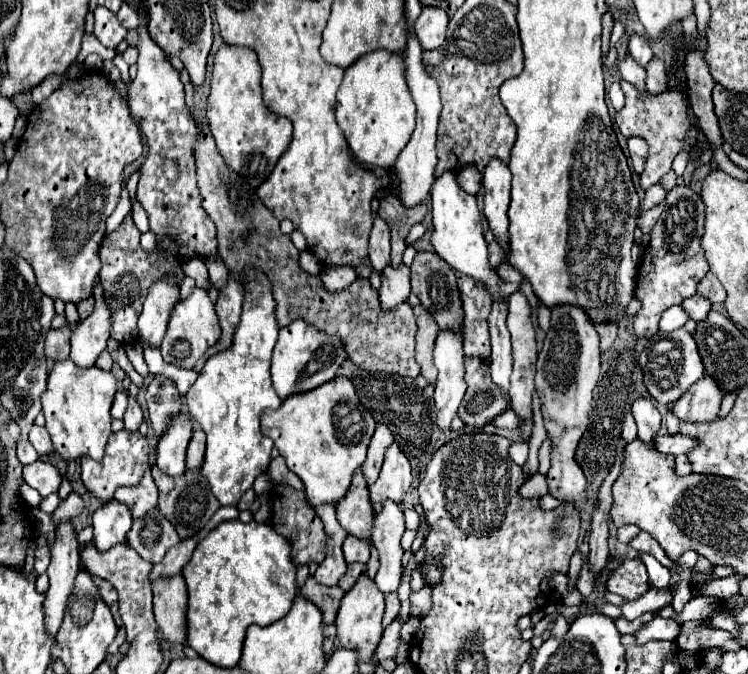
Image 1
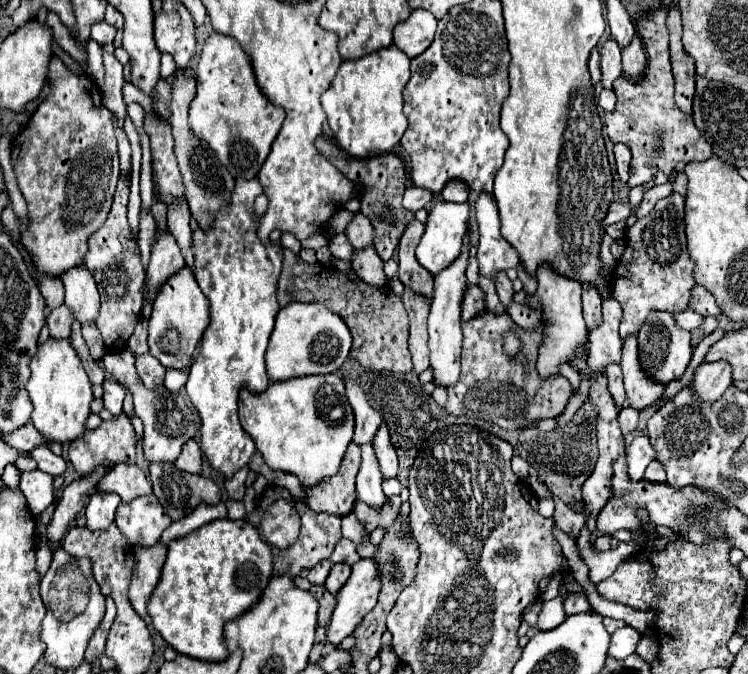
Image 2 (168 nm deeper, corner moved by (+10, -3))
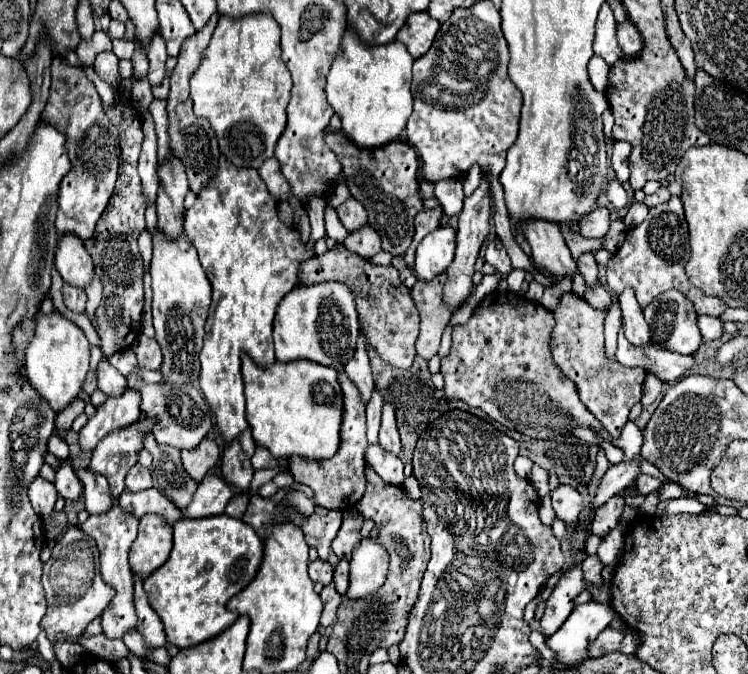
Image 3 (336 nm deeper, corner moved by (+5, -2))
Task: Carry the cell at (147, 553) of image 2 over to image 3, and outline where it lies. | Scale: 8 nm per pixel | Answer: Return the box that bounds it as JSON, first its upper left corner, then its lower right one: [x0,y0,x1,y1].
[131,515,171,581]

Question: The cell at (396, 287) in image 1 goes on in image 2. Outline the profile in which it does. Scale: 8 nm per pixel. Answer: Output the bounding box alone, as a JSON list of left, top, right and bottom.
[352,246,388,286]

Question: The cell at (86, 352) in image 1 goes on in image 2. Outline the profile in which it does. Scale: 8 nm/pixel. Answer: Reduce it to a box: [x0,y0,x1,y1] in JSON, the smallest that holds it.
[60,266,100,320]

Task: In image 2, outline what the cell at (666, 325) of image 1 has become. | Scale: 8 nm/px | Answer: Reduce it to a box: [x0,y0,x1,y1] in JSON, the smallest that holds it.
[674,310,704,330]

